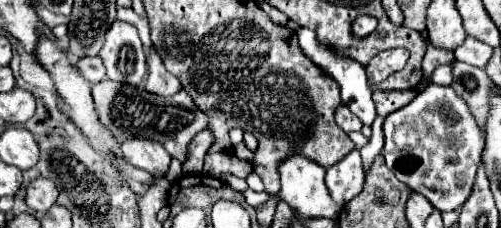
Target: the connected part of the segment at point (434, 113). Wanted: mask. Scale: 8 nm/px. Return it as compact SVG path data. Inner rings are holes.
M427 85L407 107L387 115L383 131L383 157L397 179L425 195L437 211L453 211L465 203L473 189L485 139L465 101L451 87Z

